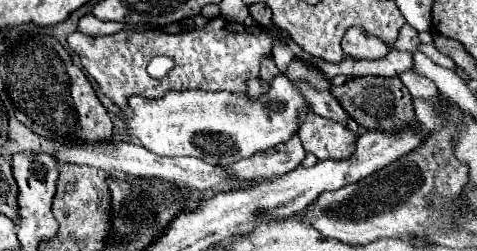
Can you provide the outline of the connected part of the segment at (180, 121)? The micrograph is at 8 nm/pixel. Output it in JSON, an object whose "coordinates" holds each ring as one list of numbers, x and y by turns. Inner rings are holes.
{"coordinates":[[278,75,270,83,270,91,258,99,250,99,248,93,232,91,202,91,202,89,184,89,168,91,164,97,146,99,144,95,130,95,128,99,130,115,122,121,126,129,126,139,136,139,148,151,182,157,192,155,206,163,226,165,236,159,246,159,256,151,266,151,278,143,296,135,298,111,308,107,296,87,284,77]]}

